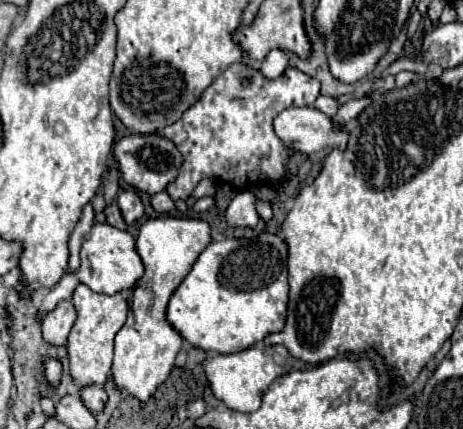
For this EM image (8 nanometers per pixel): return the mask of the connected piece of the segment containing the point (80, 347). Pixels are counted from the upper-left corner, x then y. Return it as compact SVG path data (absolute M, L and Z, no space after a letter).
M80 283L72 293L72 303L76 307L76 321L68 333L68 359L70 359L70 375L78 385L104 385L110 377L112 365L112 345L114 337L126 321L128 301L122 293L104 295L94 293L88 285Z

